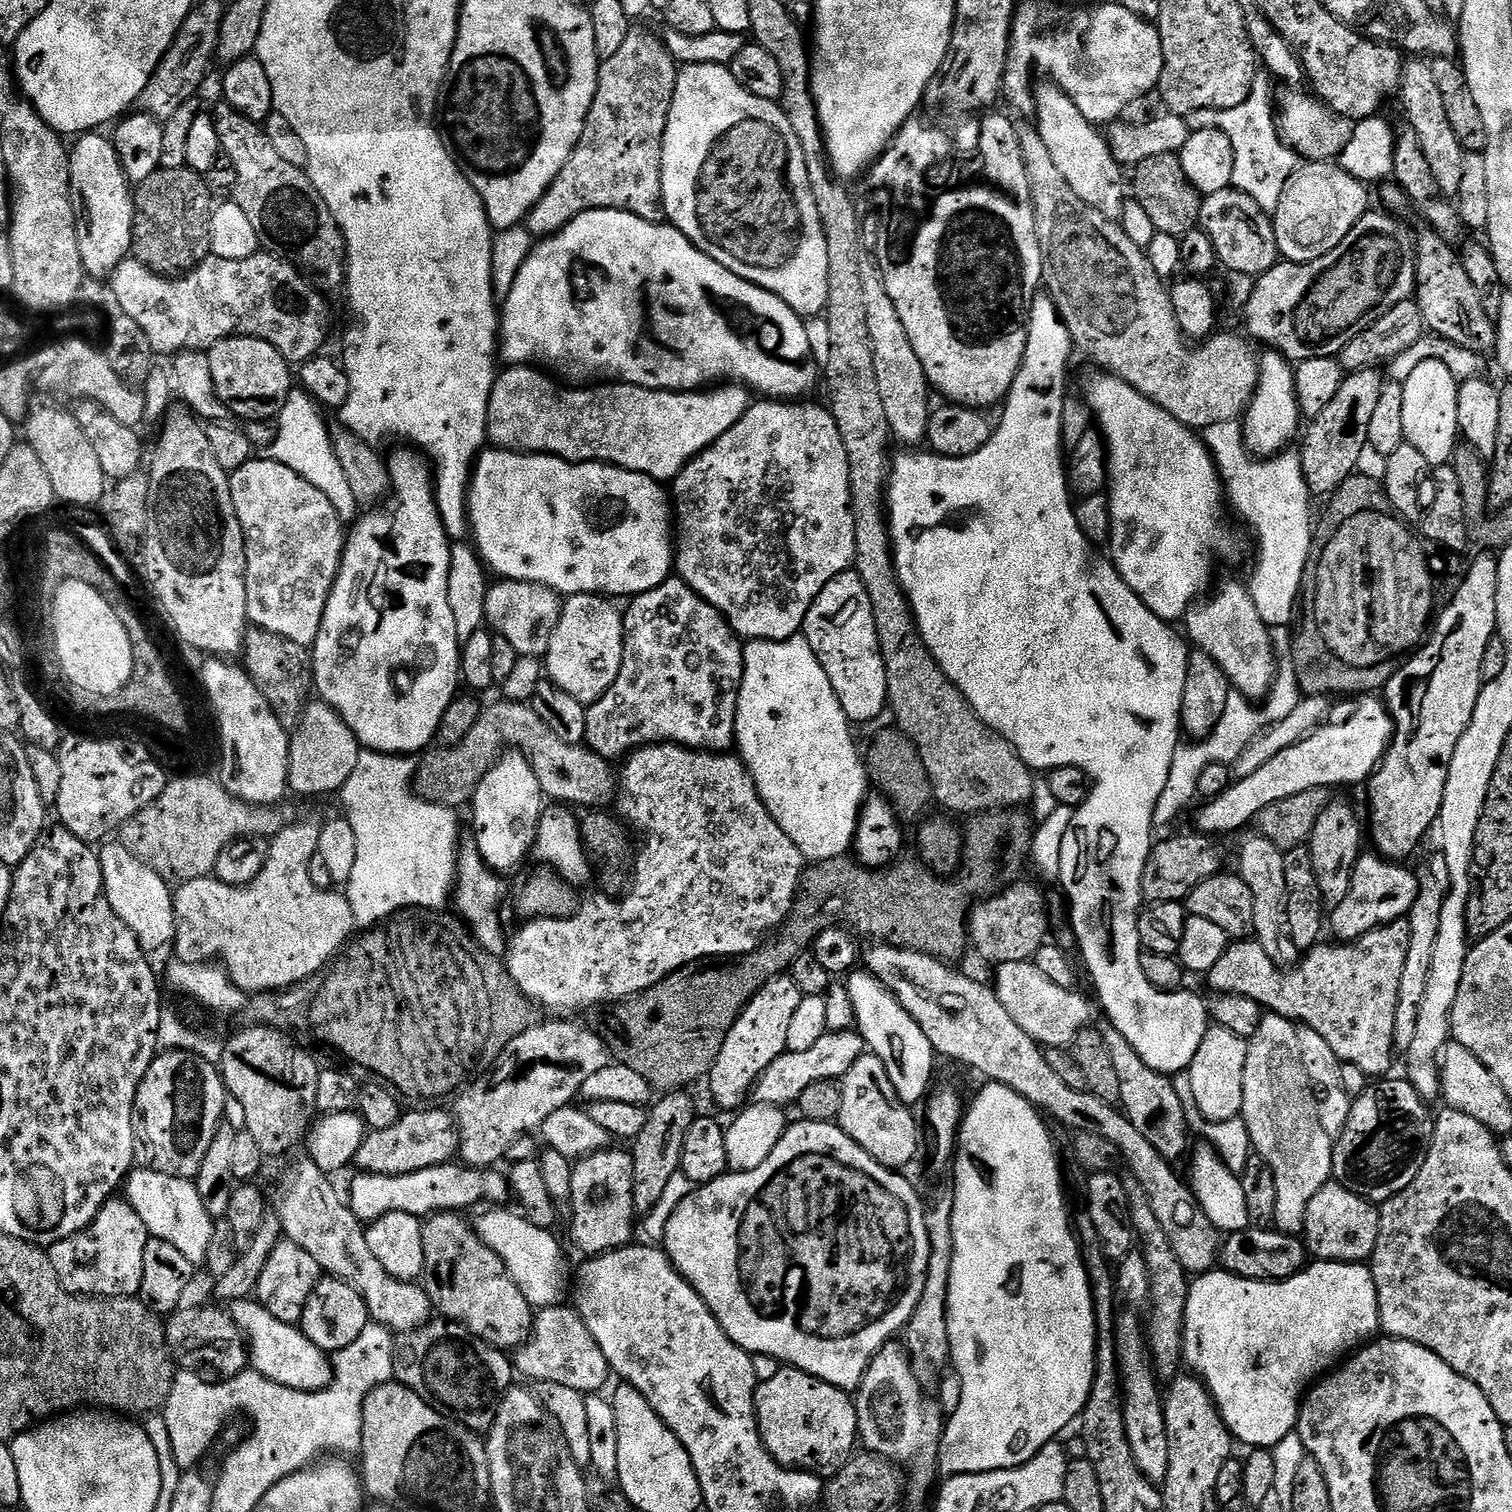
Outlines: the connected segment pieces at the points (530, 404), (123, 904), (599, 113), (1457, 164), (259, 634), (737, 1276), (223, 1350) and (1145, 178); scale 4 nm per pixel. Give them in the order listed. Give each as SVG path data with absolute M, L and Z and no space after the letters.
M508 366L505 369L497 375L488 403L488 440L495 447L508 452L557 456L572 464L613 464L615 468L646 474L661 482L675 480L699 452L705 452L711 444L718 442L718 438L746 414L750 403L749 389L739 382L724 382L694 392L663 392L619 382L565 386L532 366Z
M122 842L112 843L105 843L99 849L98 855L100 874L104 879L104 893L114 914L118 914L122 922L126 922L145 953L153 954L152 952L166 947L167 944L169 947L176 938L176 915L172 910L174 892L169 881L150 870L150 866L143 864Z
M633 27L628 31L624 45L601 63L594 102L588 111L582 138L578 138L578 146L574 146L558 178L554 178L539 202L528 211L526 227L532 237L554 236L574 218L578 218L580 212L590 210L618 210L634 214L651 224L665 223L662 146L674 98L677 71L676 59L668 53L668 48L659 35L651 36L644 28Z
M1412 58L1404 65L1404 73L1400 79L1398 101L1404 107L1407 127L1418 134L1418 142L1422 146L1422 154L1426 154L1426 163L1430 166L1430 174L1434 174L1434 182L1443 196L1456 198L1462 187L1463 160L1465 150L1458 142L1454 129L1450 127L1450 118L1446 115L1446 106L1442 103L1442 94L1438 91L1438 82L1434 78L1431 63L1424 58Z
M252 626L244 636L243 658L243 670L248 673L254 686L262 692L270 710L286 729L295 728L309 703L308 692L310 696L310 685L313 683L310 656L305 645L290 642L290 638L282 638L278 634L270 634L270 630Z
M801 1119L800 1124L796 1122L789 1123L784 1130L784 1136L778 1142L778 1146L774 1146L774 1150L770 1150L770 1158L766 1158L766 1162L762 1162L762 1166L757 1166L755 1170L746 1170L745 1172L729 1171L727 1174L719 1176L714 1182L699 1185L693 1192L684 1199L682 1206L678 1206L678 1210L674 1210L674 1214L670 1217L670 1226L666 1226L666 1234L664 1235L663 1251L672 1262L673 1268L688 1281L699 1296L704 1299L706 1306L716 1316L716 1321L723 1324L726 1334L736 1343L739 1348L747 1348L752 1354L766 1354L778 1358L785 1365L795 1366L804 1372L809 1372L812 1376L817 1376L819 1380L830 1382L834 1386L845 1390L855 1390L859 1388L862 1378L868 1372L870 1362L874 1359L885 1346L893 1343L897 1339L896 1335L903 1333L908 1327L910 1318L914 1314L914 1310L918 1306L918 1298L922 1298L922 1290L926 1286L926 1266L930 1266L930 1234L926 1234L926 1204L920 1201L920 1196L916 1193L916 1188L910 1181L904 1177L895 1168L887 1168L882 1166L882 1162L878 1162L874 1158L870 1158L870 1154L866 1154L866 1150L862 1150L862 1146L858 1146L854 1142L854 1138L850 1138L842 1129L839 1123L824 1123L822 1121L810 1121Z
M181 1307L167 1317L164 1325L164 1338L168 1343L168 1355L183 1371L192 1372L199 1380L209 1382L219 1382L229 1380L245 1371L249 1367L248 1346L244 1335L236 1329L236 1323L233 1322L231 1315L220 1308L186 1308Z
M1162 154L1154 158L1146 158L1146 162L1135 165L1130 176L1130 192L1137 202L1150 214L1150 222L1154 222L1157 232L1170 234L1177 238L1187 234L1200 222L1201 195L1186 178L1180 157L1176 154Z

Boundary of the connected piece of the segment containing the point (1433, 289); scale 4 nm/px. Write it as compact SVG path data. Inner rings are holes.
M1424 230L1416 240L1416 291L1414 299L1420 308L1425 329L1451 344L1471 352L1488 354L1496 346L1496 326L1493 317L1486 314L1480 291L1470 282L1464 261L1457 249L1445 242L1438 233Z

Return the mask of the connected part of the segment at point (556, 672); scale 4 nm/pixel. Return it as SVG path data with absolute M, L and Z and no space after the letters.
M600 594L567 597L558 630L554 630L548 653L542 658L547 679L586 706L602 698L614 686L618 670L622 670L624 617L621 609L612 604L615 603L611 599Z

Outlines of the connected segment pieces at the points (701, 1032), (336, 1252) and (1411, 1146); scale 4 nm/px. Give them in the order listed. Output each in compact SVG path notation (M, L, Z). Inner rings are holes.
M1005 810L1003 812L982 812L967 821L968 825L963 825L962 828L962 863L958 871L951 878L945 878L943 875L937 874L928 867L927 864L919 859L904 860L905 858L897 859L895 862L888 865L886 868L866 868L863 864L855 859L849 858L847 855L839 856L833 860L821 860L815 866L805 867L802 877L802 887L796 897L796 901L792 904L792 911L788 913L788 919L776 929L771 938L765 939L760 947L755 952L747 952L745 956L733 956L731 958L713 958L703 962L688 964L684 968L676 969L673 973L658 982L654 986L650 986L645 992L638 993L627 1000L621 1000L611 1010L612 1020L616 1023L617 1032L607 1033L606 1043L609 1052L612 1053L615 1063L629 1067L630 1070L635 1070L637 1074L642 1074L642 1078L646 1078L649 1089L655 1090L657 1093L667 1094L677 1090L687 1089L687 1084L692 1084L695 1080L703 1081L708 1075L708 1071L714 1066L714 1062L718 1058L718 1054L722 1050L722 1042L726 1042L726 1034L734 1026L734 1022L740 1017L740 1012L754 998L754 994L758 994L758 990L762 990L762 986L766 986L766 982L770 982L775 976L783 976L789 971L794 962L794 958L798 958L802 953L811 949L813 942L818 938L818 934L822 934L828 928L834 928L843 925L843 920L849 920L853 924L851 927L855 929L861 937L869 936L869 941L883 942L894 946L895 948L905 948L911 952L921 952L927 956L932 956L936 960L945 962L956 962L952 960L960 960L964 956L964 951L969 951L969 912L981 898L994 896L1001 889L1008 888L1011 884L1019 881L1022 874L1020 871L1024 868L1024 863L1027 865L1030 860L1030 850L1032 846L1032 837L1034 831L1034 820L1027 816L1027 811L1024 810Z
M301 1158L297 1164L290 1165L281 1174L280 1185L276 1188L276 1212L274 1212L275 1219L280 1222L281 1233L290 1242L302 1246L302 1250L306 1250L306 1254L310 1254L310 1258L318 1262L321 1273L348 1283L362 1298L364 1309L368 1311L369 1317L383 1328L387 1328L389 1332L393 1334L412 1332L416 1328L421 1328L423 1324L429 1323L433 1319L434 1309L421 1285L392 1277L382 1264L375 1260L364 1238L365 1225L352 1213L349 1205L341 1197L341 1201L336 1197L330 1181L332 1180L307 1158Z
M1407 1078L1392 1079L1373 1083L1352 1100L1349 1120L1332 1145L1332 1180L1377 1206L1418 1178L1432 1141L1434 1116L1428 1113L1429 1105Z

